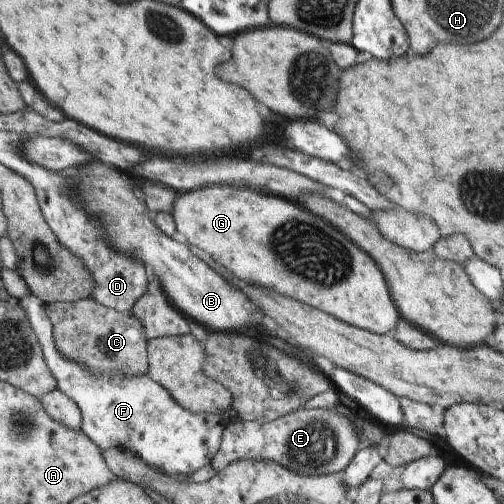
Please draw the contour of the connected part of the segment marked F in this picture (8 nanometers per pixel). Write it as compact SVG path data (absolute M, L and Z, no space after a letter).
M23 296L18 300L19 306L25 312L25 318L41 346L43 358L49 368L53 378L56 380L56 388L59 392L63 392L67 398L71 398L78 406L81 413L80 430L95 443L99 449L105 450L107 447L122 447L130 453L135 452L137 456L145 464L157 466L167 475L189 475L195 470L201 469L211 463L214 455L220 446L220 435L222 427L220 426L220 418L217 415L209 414L192 414L191 412L179 407L177 403L171 399L171 396L157 384L154 380L143 376L95 376L91 374L87 368L83 368L78 362L73 362L68 358L63 358L53 344L52 324L45 316L44 304L37 297Z

